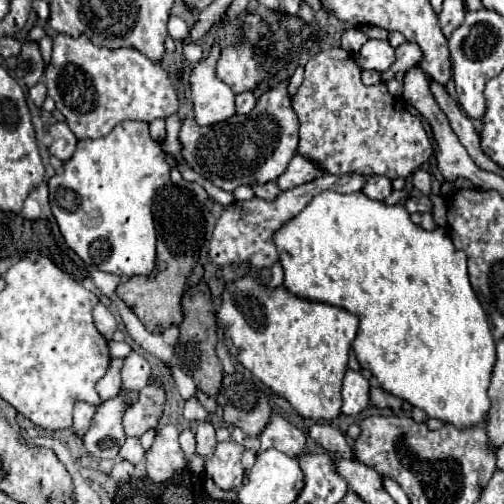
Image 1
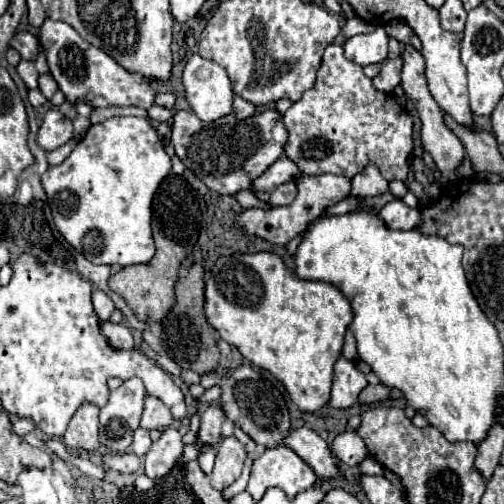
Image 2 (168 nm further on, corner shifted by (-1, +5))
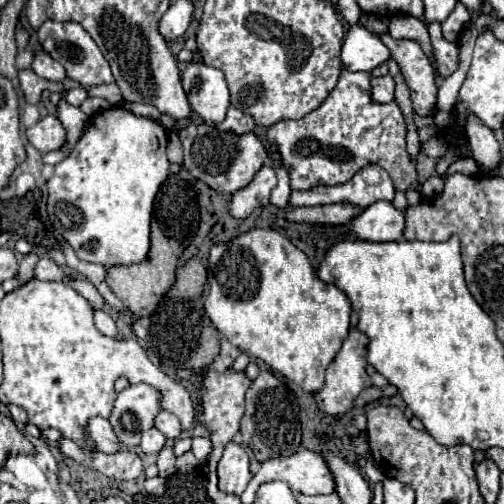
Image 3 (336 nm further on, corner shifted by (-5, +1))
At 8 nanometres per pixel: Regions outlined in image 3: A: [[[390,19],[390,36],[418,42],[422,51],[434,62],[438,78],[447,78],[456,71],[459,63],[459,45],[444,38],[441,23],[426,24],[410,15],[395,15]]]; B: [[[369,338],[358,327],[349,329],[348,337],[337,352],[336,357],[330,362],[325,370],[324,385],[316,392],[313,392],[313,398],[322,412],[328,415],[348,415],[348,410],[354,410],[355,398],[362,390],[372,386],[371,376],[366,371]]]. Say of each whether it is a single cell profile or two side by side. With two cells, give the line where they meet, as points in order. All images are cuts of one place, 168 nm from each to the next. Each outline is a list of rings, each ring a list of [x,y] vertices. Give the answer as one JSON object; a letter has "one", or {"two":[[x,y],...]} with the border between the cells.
{"A":{"two":[[426,24],[431,43],[434,61]]},"B":"one"}

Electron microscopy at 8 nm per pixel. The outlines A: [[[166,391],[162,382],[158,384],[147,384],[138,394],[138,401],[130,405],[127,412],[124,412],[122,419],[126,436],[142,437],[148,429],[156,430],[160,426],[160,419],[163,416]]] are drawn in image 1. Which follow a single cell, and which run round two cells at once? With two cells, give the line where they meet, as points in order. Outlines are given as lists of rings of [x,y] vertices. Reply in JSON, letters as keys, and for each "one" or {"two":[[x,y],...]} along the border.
{"A":"one"}

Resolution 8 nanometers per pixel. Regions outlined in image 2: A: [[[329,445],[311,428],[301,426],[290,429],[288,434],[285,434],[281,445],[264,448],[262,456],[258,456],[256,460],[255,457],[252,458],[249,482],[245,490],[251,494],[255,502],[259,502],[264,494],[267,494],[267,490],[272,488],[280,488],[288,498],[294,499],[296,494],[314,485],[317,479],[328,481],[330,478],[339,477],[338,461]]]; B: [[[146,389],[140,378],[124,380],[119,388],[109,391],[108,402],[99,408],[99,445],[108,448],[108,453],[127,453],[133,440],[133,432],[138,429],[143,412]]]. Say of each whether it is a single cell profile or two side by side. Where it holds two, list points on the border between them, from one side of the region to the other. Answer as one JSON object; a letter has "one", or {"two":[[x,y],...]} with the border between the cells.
{"A":{"two":[[281,445],[289,447],[318,478]]},"B":"one"}

